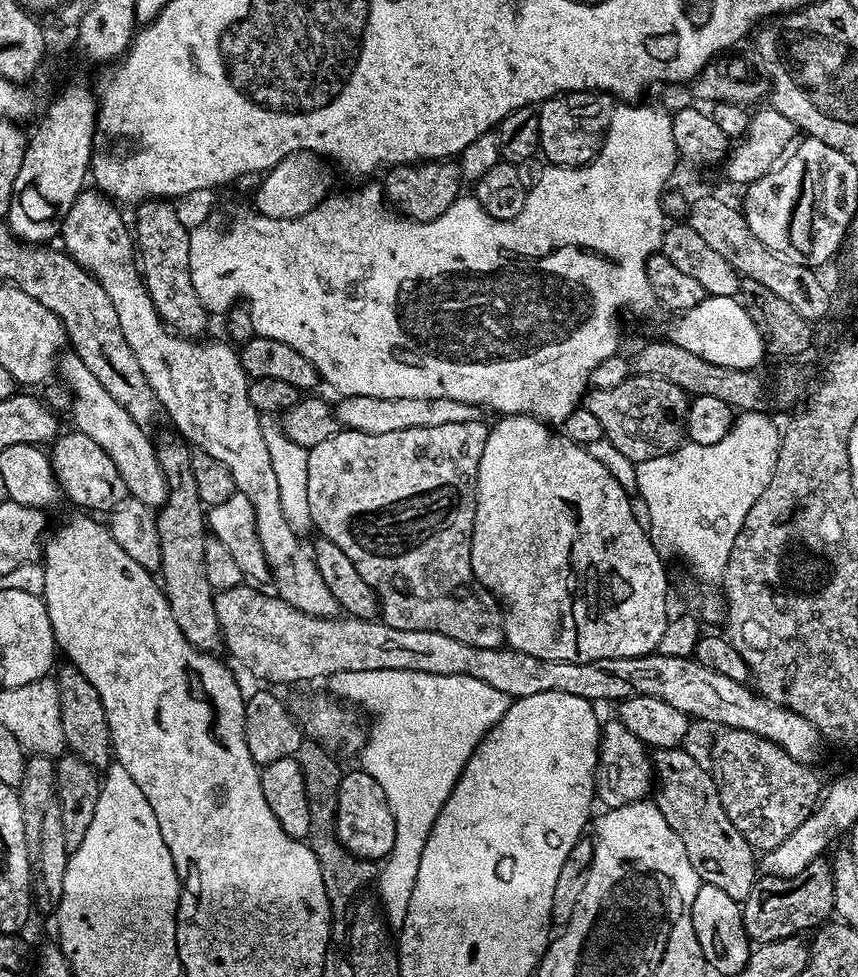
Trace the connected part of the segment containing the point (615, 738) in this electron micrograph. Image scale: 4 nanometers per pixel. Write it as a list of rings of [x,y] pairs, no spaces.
[[[619,718],[604,720],[600,730],[600,761],[596,763],[595,799],[604,803],[605,809],[621,808],[627,804],[643,801],[644,796],[654,788],[654,760],[649,749],[626,726],[622,726]]]

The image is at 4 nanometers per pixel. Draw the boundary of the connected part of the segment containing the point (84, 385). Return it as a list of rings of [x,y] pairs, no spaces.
[[[75,354],[61,355],[58,361],[58,376],[64,379],[68,392],[72,395],[72,420],[75,431],[87,434],[93,442],[98,442],[106,454],[110,454],[114,466],[118,466],[118,474],[122,474],[122,482],[126,482],[128,496],[138,502],[146,502],[153,510],[158,510],[166,502],[168,487],[162,474],[162,466],[158,466],[156,444],[148,437],[149,433],[114,398],[102,387],[102,382],[94,378],[94,374]]]

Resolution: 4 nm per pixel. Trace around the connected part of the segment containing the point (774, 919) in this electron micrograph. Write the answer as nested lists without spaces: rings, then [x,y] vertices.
[[[821,858],[810,862],[810,866],[802,870],[802,874],[761,875],[756,885],[750,890],[750,894],[742,901],[744,929],[749,941],[757,945],[769,944],[791,936],[800,936],[805,934],[804,932],[811,933],[819,929],[833,915],[833,906],[832,865],[827,859]]]

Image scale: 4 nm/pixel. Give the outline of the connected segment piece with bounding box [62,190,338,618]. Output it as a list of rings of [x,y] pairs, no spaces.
[[[85,190],[74,202],[70,214],[66,214],[62,229],[63,251],[72,256],[87,270],[106,290],[110,303],[118,313],[118,323],[122,326],[122,334],[130,350],[134,350],[134,358],[138,358],[138,366],[142,366],[142,374],[146,374],[146,382],[150,382],[150,390],[158,398],[165,417],[172,419],[171,427],[193,449],[210,454],[210,458],[218,458],[230,474],[234,474],[236,491],[250,498],[250,506],[254,506],[254,518],[258,530],[258,540],[262,542],[264,557],[268,563],[271,583],[276,583],[275,595],[290,606],[310,614],[311,616],[337,615],[338,609],[334,594],[326,590],[326,582],[322,582],[322,574],[318,574],[318,566],[314,562],[311,551],[300,545],[301,537],[286,522],[286,514],[282,514],[282,502],[278,498],[278,482],[274,475],[274,466],[270,466],[270,453],[266,450],[266,438],[262,438],[260,425],[261,413],[250,402],[248,393],[249,377],[244,372],[239,351],[231,343],[219,344],[209,338],[185,338],[172,331],[165,324],[150,294],[144,285],[144,277],[138,271],[138,249],[134,243],[134,232],[124,221],[121,209],[109,197],[99,190]]]

